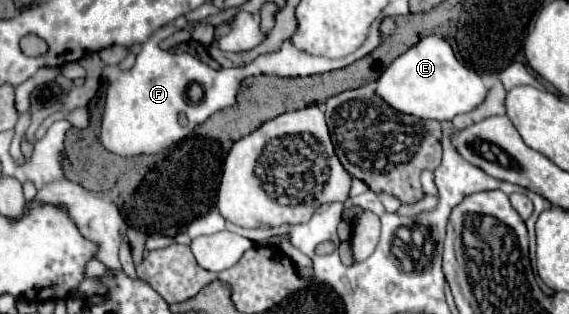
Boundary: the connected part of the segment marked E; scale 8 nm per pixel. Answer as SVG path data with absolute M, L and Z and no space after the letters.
M430 34L414 44L408 52L398 56L382 72L376 94L380 94L380 98L404 114L450 122L454 116L480 106L488 94L488 88L484 86L480 72L466 68L456 58L450 42L444 36Z

